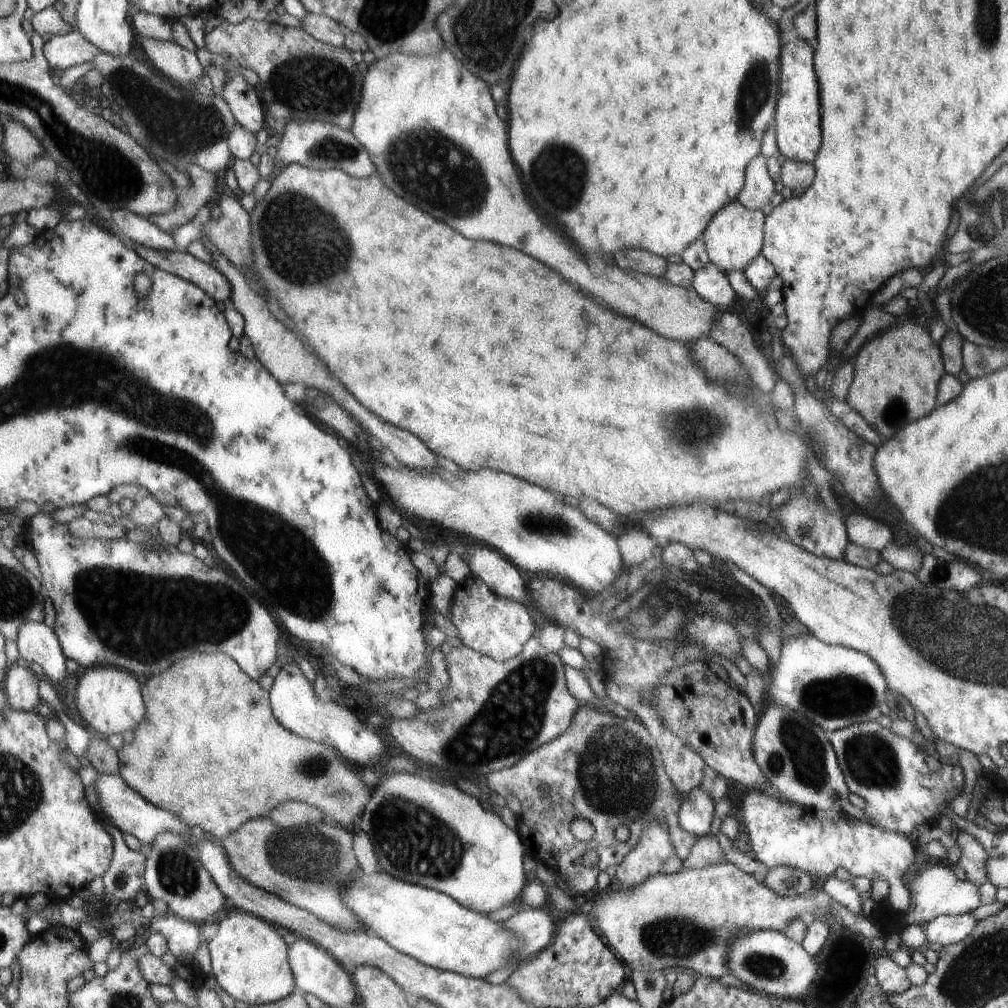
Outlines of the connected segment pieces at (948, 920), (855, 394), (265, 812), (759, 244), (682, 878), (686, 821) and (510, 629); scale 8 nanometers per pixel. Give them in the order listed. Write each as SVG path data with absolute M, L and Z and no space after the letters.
M972 913L957 916L940 916L923 926L928 943L938 943L942 947L963 942L975 929L979 921Z
M901 319L894 326L894 330L884 331L878 338L869 338L861 352L851 358L854 378L845 399L884 440L938 407L939 381L945 374L939 346L932 341L927 327L918 319Z
M193 653L192 656L188 656L176 662L174 666L170 666L166 672L156 674L156 676L149 676L146 682L140 685L140 692L144 701L145 717L143 721L136 725L124 745L116 751L119 758L119 775L130 788L140 793L142 798L146 799L146 802L176 815L188 828L200 827L206 834L212 834L216 839L219 839L234 832L246 821L258 817L268 817L273 808L278 807L280 803L288 801L300 801L310 806L315 806L323 812L323 816L326 816L327 820L347 828L365 809L365 804L368 804L372 791L368 792L360 781L360 768L341 759L333 748L302 738L284 728L284 725L281 725L273 715L269 692L262 689L258 682L249 678L242 671L242 668L226 654Z
M737 200L726 204L710 220L701 240L705 245L709 260L727 276L733 271L744 271L752 260L761 255L763 248L763 227L765 215L762 211L747 210Z
M725 863L670 875L656 874L628 891L618 891L613 883L608 893L592 899L595 903L592 915L601 929L602 936L606 938L608 946L632 971L683 971L719 980L722 976L729 974L725 968L725 954L729 940L737 931L773 929L781 932L796 917L810 914L813 919L820 919L823 915L830 913L831 899L822 890L793 898L776 895L766 885L757 882L753 875Z
M700 785L692 787L682 801L678 811L680 826L698 838L706 836L712 828L712 818L715 816L715 802Z
M469 575L454 588L449 621L456 626L458 638L497 662L505 662L520 655L526 642L536 636L535 622L523 603L497 596L482 580Z

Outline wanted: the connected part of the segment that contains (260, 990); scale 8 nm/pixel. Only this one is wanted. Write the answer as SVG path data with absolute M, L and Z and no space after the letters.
M231 912L218 923L218 933L208 941L212 974L216 982L234 999L251 1005L265 1005L284 1000L296 992L295 978L288 960L288 945L266 919L249 912Z

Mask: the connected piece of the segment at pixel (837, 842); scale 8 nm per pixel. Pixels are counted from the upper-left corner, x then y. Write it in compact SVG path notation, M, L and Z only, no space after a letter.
M750 791L742 798L740 822L751 840L752 854L769 869L791 867L807 873L816 882L817 878L828 881L838 868L844 868L853 878L866 877L871 882L880 878L885 881L890 890L888 902L895 913L904 916L911 908L910 894L901 879L904 872L913 866L915 854L912 844L901 832L883 831L843 812L806 810L798 805L781 803L760 791Z

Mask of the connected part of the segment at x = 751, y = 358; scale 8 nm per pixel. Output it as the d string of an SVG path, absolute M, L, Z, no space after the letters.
M721 310L721 318L709 334L711 340L734 354L747 370L752 386L762 395L770 396L779 378L778 372L760 353L754 336L744 326L737 315Z

